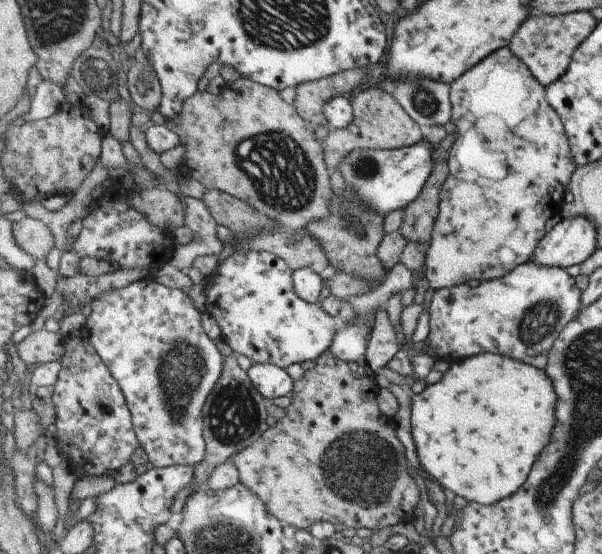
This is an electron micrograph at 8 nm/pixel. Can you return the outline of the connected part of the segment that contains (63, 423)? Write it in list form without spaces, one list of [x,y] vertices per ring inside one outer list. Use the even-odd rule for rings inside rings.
[[[85,333],[66,339],[66,347],[69,356],[53,394],[59,453],[70,461],[77,477],[118,472],[131,461],[131,455],[140,446],[128,400]]]

